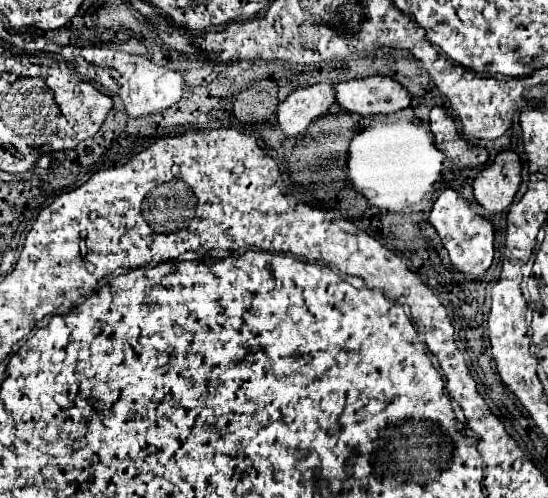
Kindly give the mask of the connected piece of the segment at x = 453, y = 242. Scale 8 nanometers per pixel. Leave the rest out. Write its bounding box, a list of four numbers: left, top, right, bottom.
[428,189,494,277]

